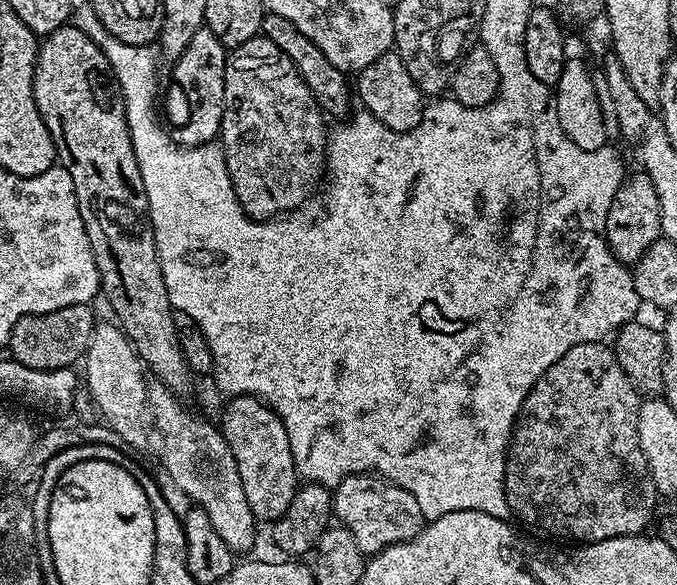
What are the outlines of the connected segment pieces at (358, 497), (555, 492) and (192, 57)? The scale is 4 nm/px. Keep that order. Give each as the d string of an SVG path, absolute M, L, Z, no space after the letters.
M376 474L348 476L341 484L335 485L334 516L346 530L350 530L358 550L365 554L375 554L413 540L426 523L414 494Z
M580 344L576 348L566 350L538 382L530 390L530 394L524 400L524 405L520 407L520 415L516 417L516 426L512 429L512 442L508 445L508 461L504 471L504 493L508 503L508 511L513 517L517 516L524 524L529 524L532 528L541 528L544 532L549 532L552 536L565 536L568 542L579 542L580 544L593 544L602 542L606 538L622 538L623 536L638 536L645 531L644 528L652 520L652 515L656 512L656 500L658 493L652 475L648 469L648 463L642 450L640 449L638 422L641 397L638 389L632 383L632 379L622 370L622 366L616 360L615 351L608 346L589 346Z
M203 26L196 29L186 50L174 62L172 72L175 87L184 91L190 102L190 118L185 125L177 127L174 139L182 148L193 148L199 144L213 143L219 137L223 118L223 78L226 77L226 62L229 53L222 42Z

